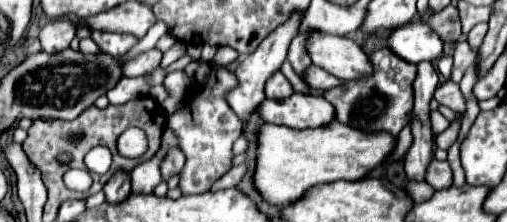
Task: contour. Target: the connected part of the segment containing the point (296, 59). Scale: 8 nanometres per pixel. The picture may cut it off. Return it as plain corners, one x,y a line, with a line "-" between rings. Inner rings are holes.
309,28
309,30
305,30
303,34
299,34
297,38
293,38
291,48
289,48
289,56
287,56
287,60
289,60
291,66
293,66
293,70
295,70
299,76
303,76
303,70
311,64
309,52
305,52
305,40
309,40
309,32
315,32
315,30

